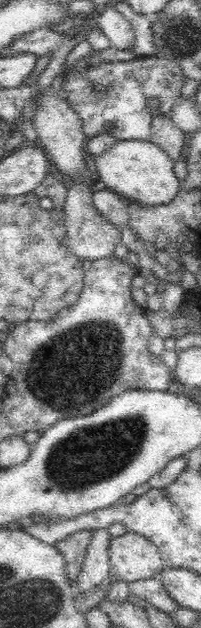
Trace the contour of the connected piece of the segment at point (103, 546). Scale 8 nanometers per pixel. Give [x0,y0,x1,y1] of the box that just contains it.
[75,529,112,596]

